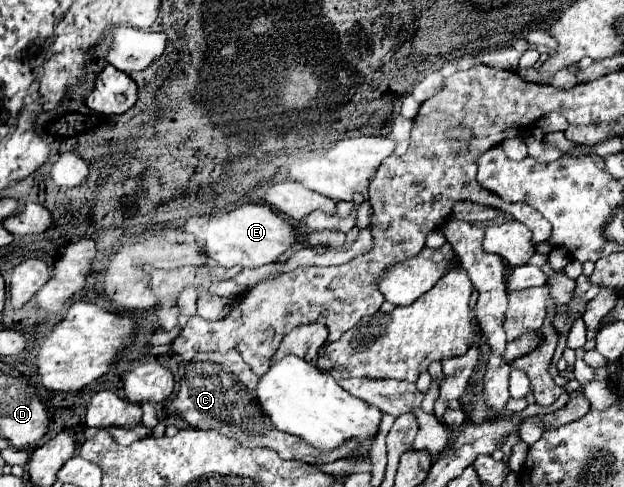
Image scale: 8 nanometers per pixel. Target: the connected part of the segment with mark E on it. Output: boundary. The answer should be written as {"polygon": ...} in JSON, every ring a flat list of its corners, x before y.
{"polygon":[[241,205,237,211,225,215,195,217,185,223,185,231,195,235,197,243,205,247,209,259,217,265,241,265,243,269,257,269,277,263,277,259,299,241,295,229,267,205]]}

